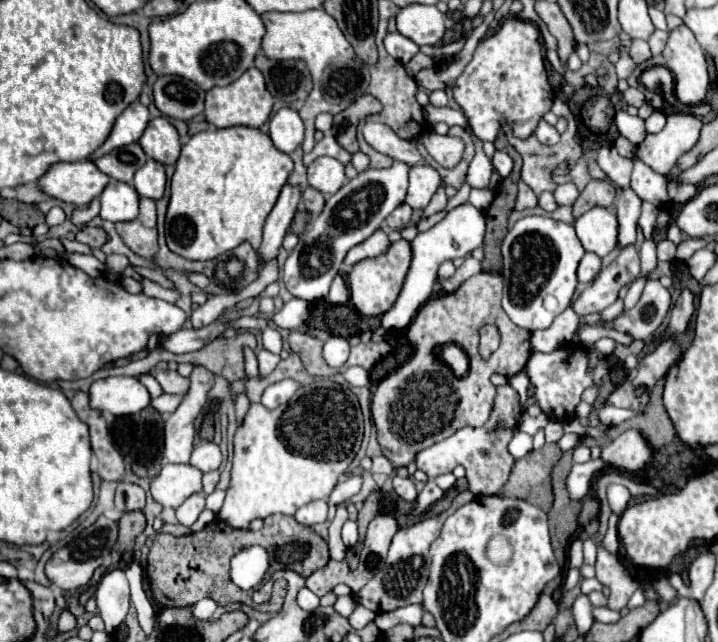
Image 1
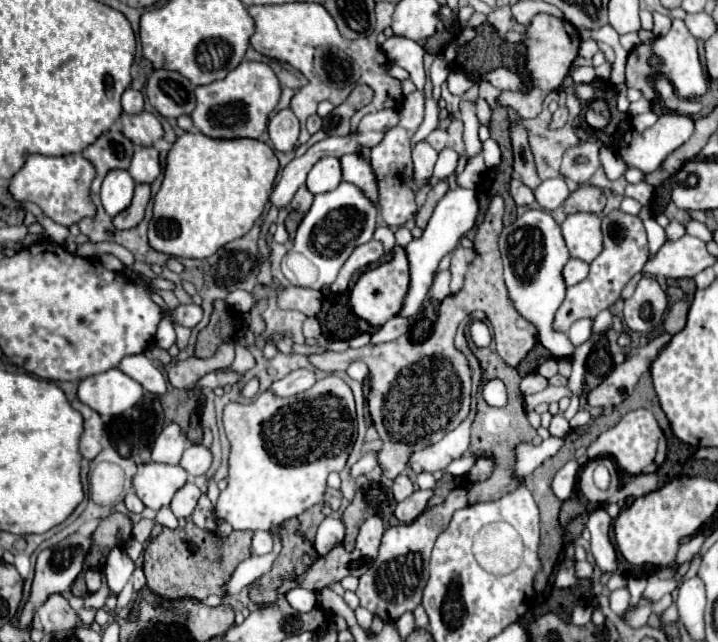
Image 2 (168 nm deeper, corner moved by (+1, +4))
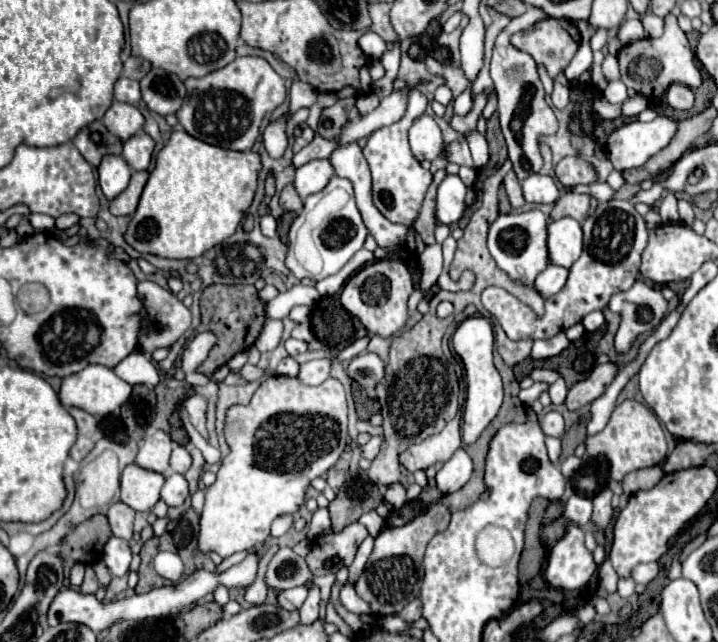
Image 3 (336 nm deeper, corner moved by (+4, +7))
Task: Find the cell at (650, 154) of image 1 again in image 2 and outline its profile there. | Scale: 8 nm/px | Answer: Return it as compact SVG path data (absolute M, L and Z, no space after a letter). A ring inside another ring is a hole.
M665 113L657 119L657 123L645 131L627 131L623 135L623 139L619 141L619 157L625 161L627 167L635 167L643 173L651 173L655 169L659 169L659 165L663 163L663 159L673 153L677 147L681 147L693 133L693 119L687 115L679 115L679 113Z

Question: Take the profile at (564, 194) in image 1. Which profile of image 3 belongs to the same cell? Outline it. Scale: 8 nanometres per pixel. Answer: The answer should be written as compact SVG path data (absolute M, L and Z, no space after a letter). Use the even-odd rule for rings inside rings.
M532 174L522 182L522 192L526 202L536 204L554 204L560 196L558 182L544 174Z

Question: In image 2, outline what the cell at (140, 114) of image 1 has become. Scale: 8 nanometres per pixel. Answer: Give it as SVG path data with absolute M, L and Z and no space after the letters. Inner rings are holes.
M125 89L123 97L121 97L121 105L123 105L123 113L127 115L135 115L143 111L143 93L135 91L135 89Z

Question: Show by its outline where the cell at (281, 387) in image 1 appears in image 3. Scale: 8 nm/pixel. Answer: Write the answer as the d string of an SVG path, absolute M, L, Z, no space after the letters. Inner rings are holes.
M310 360L300 364L298 380L306 386L314 386L324 382L330 376L330 360Z

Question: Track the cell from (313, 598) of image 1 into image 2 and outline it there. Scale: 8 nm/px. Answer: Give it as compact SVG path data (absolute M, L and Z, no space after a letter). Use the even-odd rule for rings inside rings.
M295 587L287 593L287 603L295 609L295 611L301 611L301 613L307 613L311 611L315 605L317 605L317 599L315 599L315 593L309 591L309 589L303 589L303 587Z

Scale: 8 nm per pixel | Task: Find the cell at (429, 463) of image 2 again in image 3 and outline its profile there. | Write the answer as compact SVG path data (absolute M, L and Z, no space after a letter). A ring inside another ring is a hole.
M460 418L450 420L442 432L428 436L424 442L410 446L400 454L400 464L410 472L426 470L436 462L446 462L460 448Z

